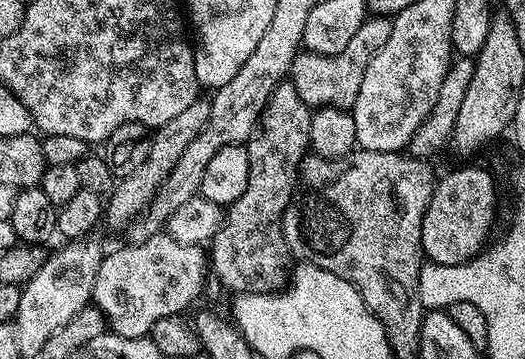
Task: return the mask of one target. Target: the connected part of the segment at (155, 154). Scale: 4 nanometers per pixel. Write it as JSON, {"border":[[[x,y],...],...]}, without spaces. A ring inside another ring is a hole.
{"border":[[[201,96],[196,102],[189,104],[189,108],[183,109],[175,119],[169,120],[169,124],[158,127],[152,133],[149,156],[145,156],[145,160],[138,168],[133,168],[133,172],[118,179],[115,189],[106,199],[106,225],[109,224],[113,229],[122,231],[137,215],[143,213],[144,208],[153,200],[157,188],[161,188],[165,176],[169,176],[169,172],[173,172],[173,164],[177,164],[181,152],[185,152],[185,148],[189,148],[189,144],[193,144],[193,140],[199,135],[201,128],[205,128],[205,120],[209,120],[210,107],[210,101]]]}

